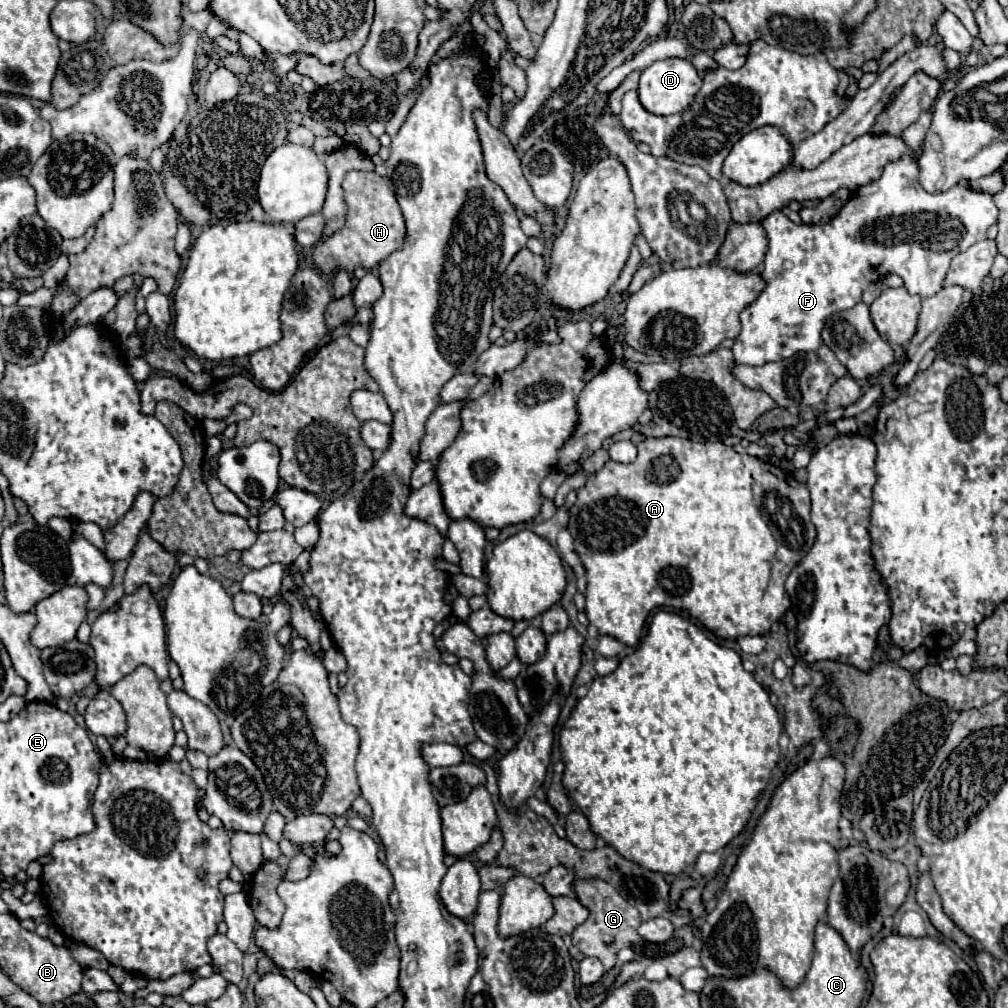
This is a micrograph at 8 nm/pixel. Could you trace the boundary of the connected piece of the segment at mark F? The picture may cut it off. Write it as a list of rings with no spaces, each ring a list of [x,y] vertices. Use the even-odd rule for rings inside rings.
[[[906,154],[894,162],[888,162],[882,176],[866,186],[860,186],[852,198],[846,202],[846,206],[838,212],[836,218],[832,218],[830,222],[826,224],[804,224],[804,226],[798,226],[794,224],[786,214],[782,214],[780,210],[778,212],[772,212],[768,218],[762,220],[762,226],[768,234],[768,252],[766,252],[766,260],[764,260],[764,280],[766,280],[766,288],[764,292],[756,298],[754,304],[750,304],[746,310],[742,310],[740,314],[740,322],[742,322],[742,332],[740,336],[734,340],[734,360],[740,362],[740,364],[748,364],[748,366],[764,366],[768,362],[776,362],[776,360],[784,360],[784,358],[790,358],[792,354],[796,352],[810,352],[810,350],[818,350],[824,342],[822,342],[822,326],[826,324],[826,318],[830,318],[830,314],[836,314],[836,312],[842,312],[842,310],[850,310],[854,308],[860,298],[862,298],[862,292],[866,288],[866,282],[874,282],[874,280],[880,280],[882,276],[886,276],[888,272],[894,272],[898,274],[902,280],[904,280],[904,286],[910,294],[918,294],[922,298],[928,298],[928,296],[934,296],[938,294],[938,290],[944,288],[944,278],[946,278],[946,270],[950,268],[950,262],[954,258],[954,254],[960,254],[962,250],[968,250],[974,242],[980,242],[986,238],[986,230],[996,224],[998,220],[998,208],[994,206],[994,200],[990,194],[984,194],[984,192],[974,192],[970,188],[960,188],[960,186],[954,186],[950,188],[948,192],[942,192],[942,194],[928,194],[926,190],[922,190],[920,182],[918,182],[918,156],[912,156],[912,154]]]

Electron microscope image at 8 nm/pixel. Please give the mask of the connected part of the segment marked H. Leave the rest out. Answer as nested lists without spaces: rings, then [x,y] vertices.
[[[348,172],[342,186],[344,198],[348,202],[346,224],[328,240],[320,242],[314,250],[314,262],[324,274],[336,268],[354,272],[358,266],[370,270],[378,266],[382,258],[388,258],[394,250],[400,250],[406,238],[406,222],[386,178],[374,172]]]

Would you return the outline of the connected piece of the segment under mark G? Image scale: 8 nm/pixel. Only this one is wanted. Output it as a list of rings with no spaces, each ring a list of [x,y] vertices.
[[[576,880],[574,890],[578,894],[578,900],[584,906],[588,906],[590,918],[572,932],[572,942],[584,956],[598,958],[604,964],[604,968],[610,970],[616,964],[616,952],[620,948],[630,946],[636,940],[640,942],[640,936],[638,936],[640,914],[608,882],[602,882],[602,880]]]

